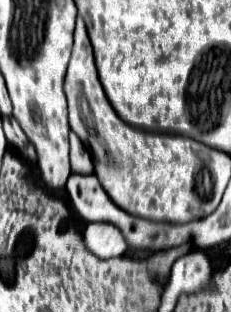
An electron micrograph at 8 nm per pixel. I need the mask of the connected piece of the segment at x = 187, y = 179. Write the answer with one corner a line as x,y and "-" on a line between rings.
77,18
75,26
75,44
73,44
73,56
67,68
65,76
65,92
69,100
69,118
71,128
75,126
75,118
79,116
79,106
75,106
75,94
69,86
81,86
85,100
89,102
91,114
95,118
95,136
87,140
87,146
93,150
95,160
95,176
99,176
103,188
107,188
107,194
115,204
121,208
127,208
133,216
143,216
147,220
159,220
159,222
173,222
173,224
185,224
197,218
207,216
213,212
205,206
205,200
199,194
197,178
201,170
205,168
205,154
213,154
215,150
209,150
205,144
195,142
193,138
179,136
179,134
155,134
145,132
135,126
127,126
113,106
109,104
103,86
97,76
95,60
93,60
93,48
85,30
85,22

